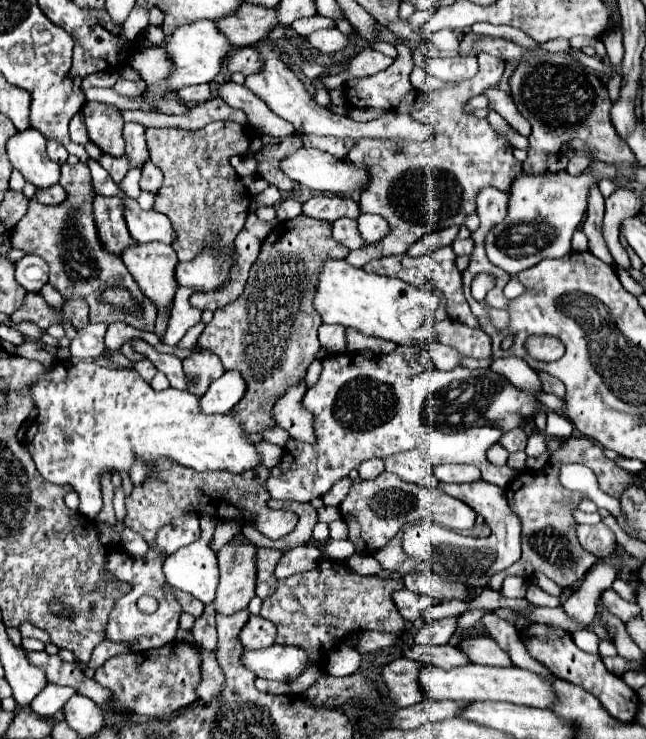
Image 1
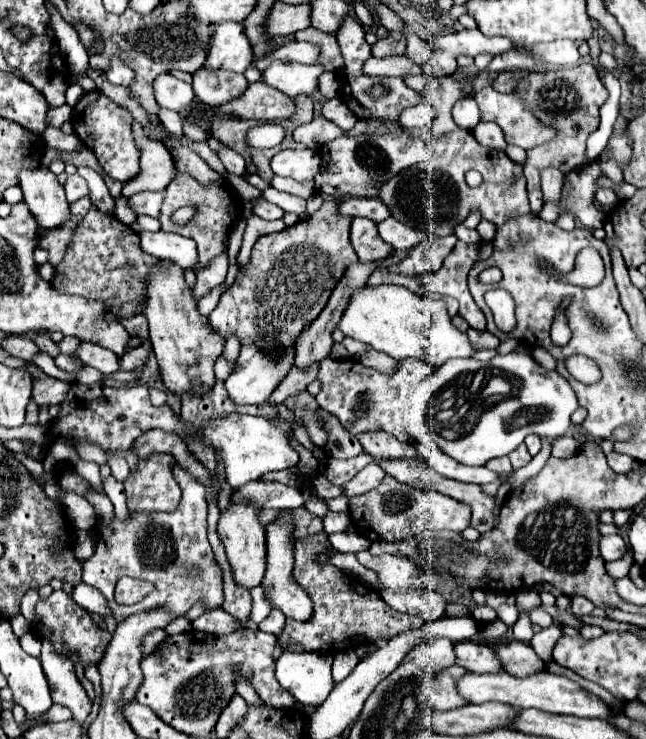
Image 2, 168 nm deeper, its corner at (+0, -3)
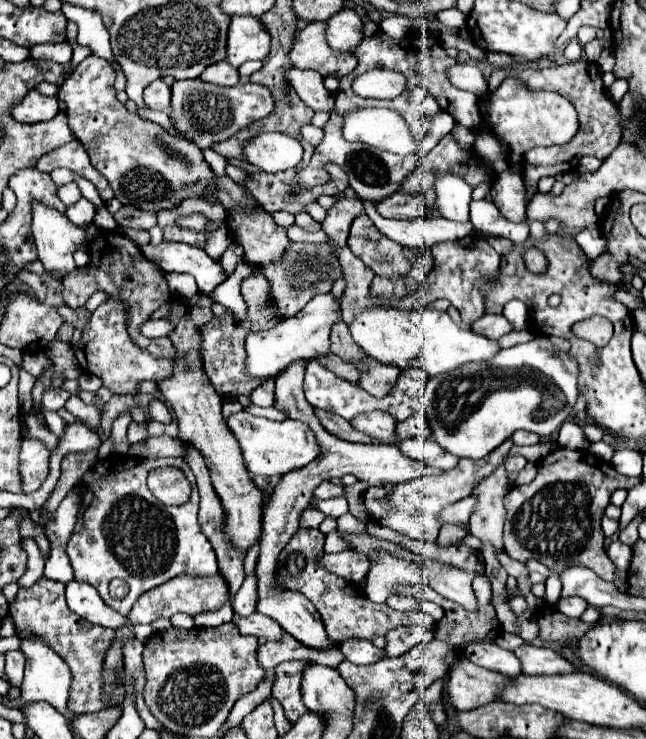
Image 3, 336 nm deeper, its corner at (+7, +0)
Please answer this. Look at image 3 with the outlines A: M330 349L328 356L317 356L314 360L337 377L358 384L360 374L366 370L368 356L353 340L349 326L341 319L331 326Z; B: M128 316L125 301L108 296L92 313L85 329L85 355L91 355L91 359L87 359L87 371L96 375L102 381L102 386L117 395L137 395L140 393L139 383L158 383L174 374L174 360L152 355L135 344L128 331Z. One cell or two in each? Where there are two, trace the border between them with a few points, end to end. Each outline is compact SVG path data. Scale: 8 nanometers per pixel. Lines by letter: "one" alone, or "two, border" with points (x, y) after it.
A: two, border (330, 353), (352, 364), (360, 373)
B: one

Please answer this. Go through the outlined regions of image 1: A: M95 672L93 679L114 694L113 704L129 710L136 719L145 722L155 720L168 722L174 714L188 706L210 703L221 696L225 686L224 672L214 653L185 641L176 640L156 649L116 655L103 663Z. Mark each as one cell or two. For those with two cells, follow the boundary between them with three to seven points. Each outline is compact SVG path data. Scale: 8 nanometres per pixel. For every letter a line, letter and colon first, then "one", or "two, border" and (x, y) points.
A: two, border (200, 649), (202, 661), (200, 679), (196, 687), (200, 702)

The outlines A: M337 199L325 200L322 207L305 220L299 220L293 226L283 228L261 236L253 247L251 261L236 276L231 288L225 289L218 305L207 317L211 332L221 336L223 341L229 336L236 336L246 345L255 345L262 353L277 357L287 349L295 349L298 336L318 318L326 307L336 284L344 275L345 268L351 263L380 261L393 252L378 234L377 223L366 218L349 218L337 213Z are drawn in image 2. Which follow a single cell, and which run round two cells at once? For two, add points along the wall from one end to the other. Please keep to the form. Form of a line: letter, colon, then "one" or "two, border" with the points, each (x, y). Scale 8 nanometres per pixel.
A: two, border (353, 218), (349, 224), (348, 239), (358, 259)

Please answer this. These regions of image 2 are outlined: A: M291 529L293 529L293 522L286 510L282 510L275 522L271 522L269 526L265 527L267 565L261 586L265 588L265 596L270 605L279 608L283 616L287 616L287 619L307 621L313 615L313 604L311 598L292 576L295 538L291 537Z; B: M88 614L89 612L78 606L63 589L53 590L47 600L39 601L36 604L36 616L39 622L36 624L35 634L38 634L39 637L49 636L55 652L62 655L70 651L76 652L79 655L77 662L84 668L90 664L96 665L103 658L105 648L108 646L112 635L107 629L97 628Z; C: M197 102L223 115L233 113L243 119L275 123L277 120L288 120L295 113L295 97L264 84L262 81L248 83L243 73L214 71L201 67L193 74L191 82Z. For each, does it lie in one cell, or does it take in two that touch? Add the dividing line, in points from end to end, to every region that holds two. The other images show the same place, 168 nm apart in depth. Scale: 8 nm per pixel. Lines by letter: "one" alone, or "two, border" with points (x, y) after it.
A: one
B: one
C: two, border (249, 85), (242, 95), (224, 104), (217, 105), (213, 109)

